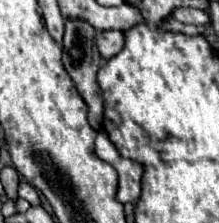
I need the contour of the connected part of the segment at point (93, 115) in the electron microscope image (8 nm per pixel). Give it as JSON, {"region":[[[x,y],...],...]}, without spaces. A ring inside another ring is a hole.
{"region":[[[66,19],[66,35],[64,35],[64,55],[62,55],[62,61],[64,61],[64,67],[68,71],[68,75],[72,77],[72,81],[76,83],[76,89],[78,93],[82,95],[82,99],[86,101],[88,105],[88,121],[90,125],[100,131],[102,129],[102,91],[98,87],[98,81],[96,81],[96,73],[100,69],[100,53],[98,53],[98,47],[96,47],[96,35],[98,31],[84,19]]]}

